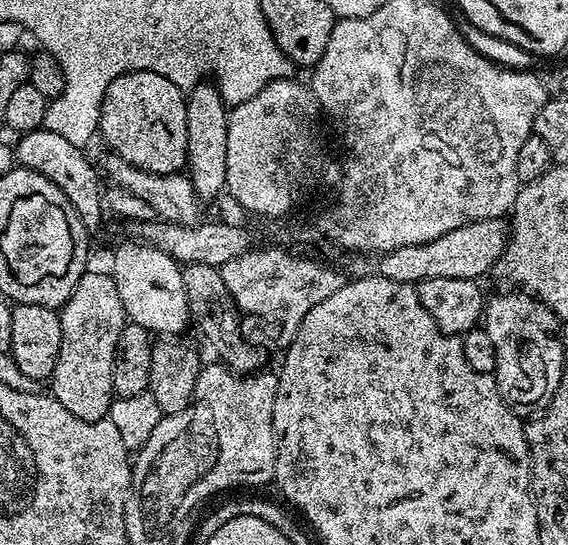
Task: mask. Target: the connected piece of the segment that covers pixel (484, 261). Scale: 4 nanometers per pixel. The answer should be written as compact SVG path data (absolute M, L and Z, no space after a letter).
M504 218L480 219L474 223L463 225L459 229L451 229L451 233L443 233L443 237L435 237L435 241L423 245L407 245L403 249L395 249L378 254L376 258L365 253L352 256L349 263L349 275L382 275L391 281L418 284L422 279L431 277L463 277L480 280L496 268L505 244L509 242L510 228Z

